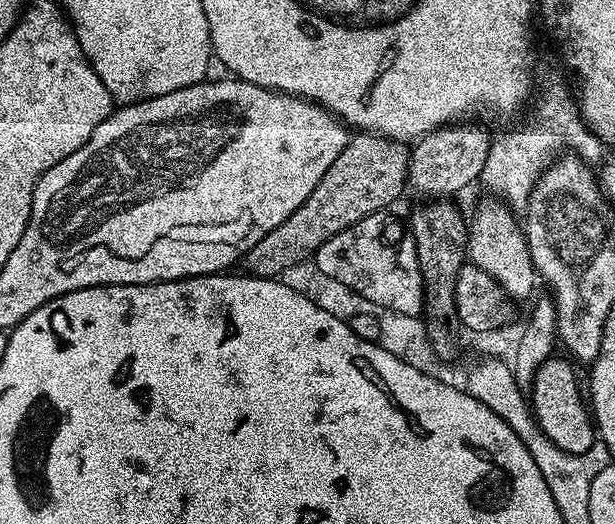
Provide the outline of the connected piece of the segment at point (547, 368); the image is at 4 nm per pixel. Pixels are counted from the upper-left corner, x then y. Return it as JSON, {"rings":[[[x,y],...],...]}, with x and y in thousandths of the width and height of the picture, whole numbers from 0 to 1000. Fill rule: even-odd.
{"rings":[[[898,677],[873,706],[860,742],[860,771],[876,817],[893,836],[893,844],[899,844],[899,851],[925,866],[953,870],[963,861],[961,853],[971,847],[971,819],[951,769],[950,750],[948,756],[941,750],[941,725],[935,719],[933,702],[937,697],[927,685],[911,679]]]}

